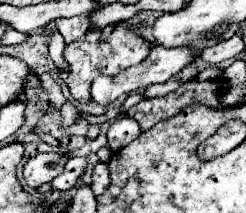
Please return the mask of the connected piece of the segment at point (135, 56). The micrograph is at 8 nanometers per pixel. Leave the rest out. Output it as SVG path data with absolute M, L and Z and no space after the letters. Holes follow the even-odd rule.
M118 22L114 24L114 31L110 38L102 40L102 32L100 30L94 30L92 26L88 28L86 36L80 38L80 40L74 40L72 44L68 44L64 48L64 60L68 64L68 70L60 70L56 68L60 80L70 88L70 94L76 102L80 104L88 104L92 98L90 98L90 84L96 76L100 74L106 74L106 76L116 76L118 72L130 68L130 66L136 66L140 64L142 60L148 58L150 54L150 44L148 40L142 36L142 34L136 34L132 30L132 26L124 24L124 22ZM128 28L128 29L125 29ZM82 70L84 70L84 76L82 76Z

